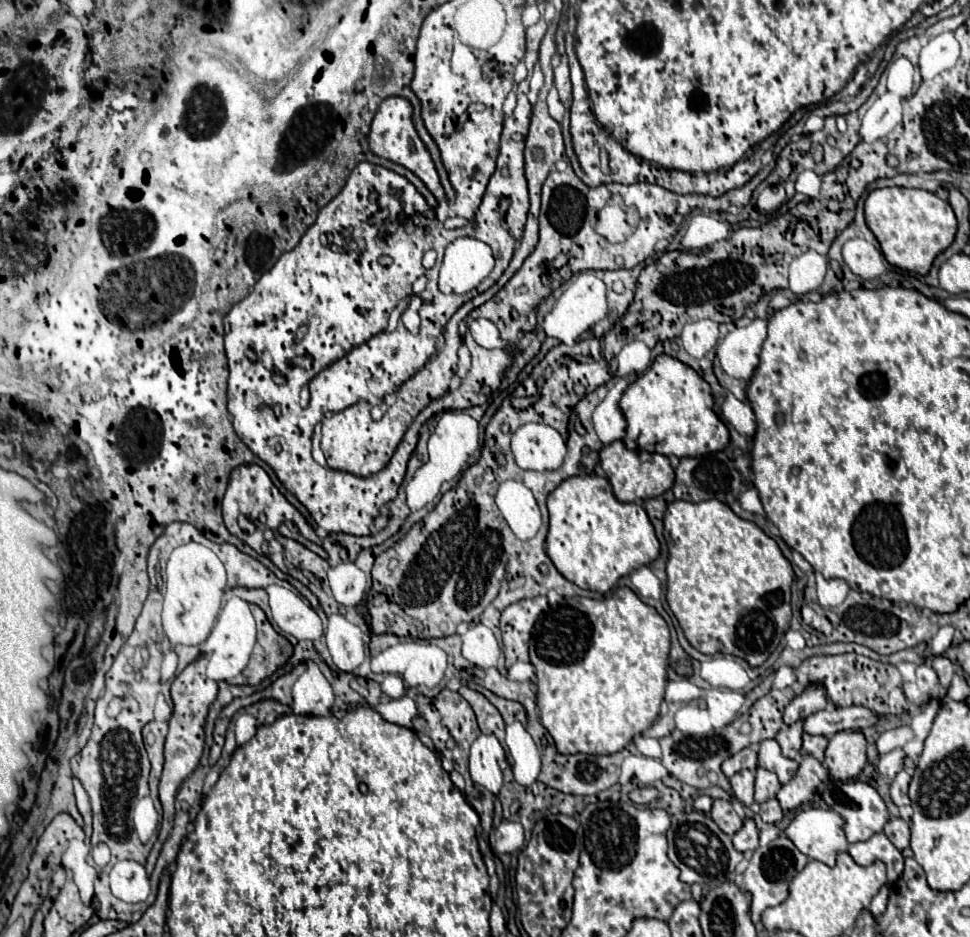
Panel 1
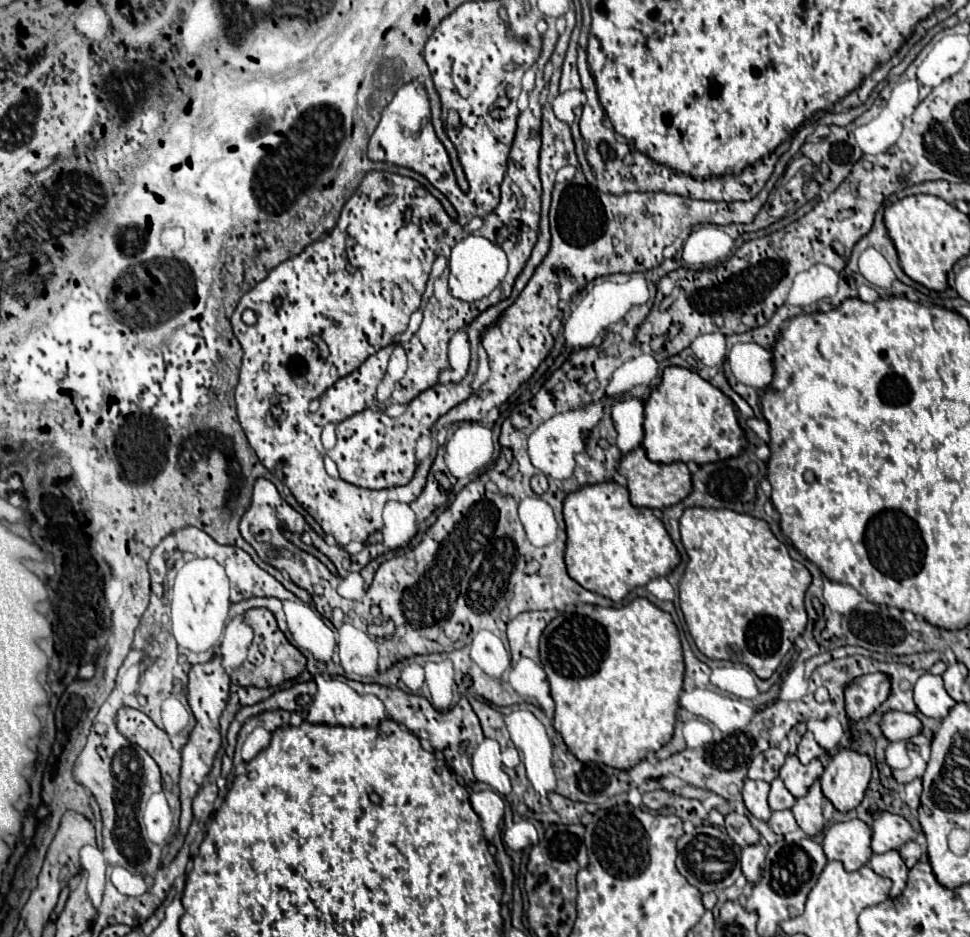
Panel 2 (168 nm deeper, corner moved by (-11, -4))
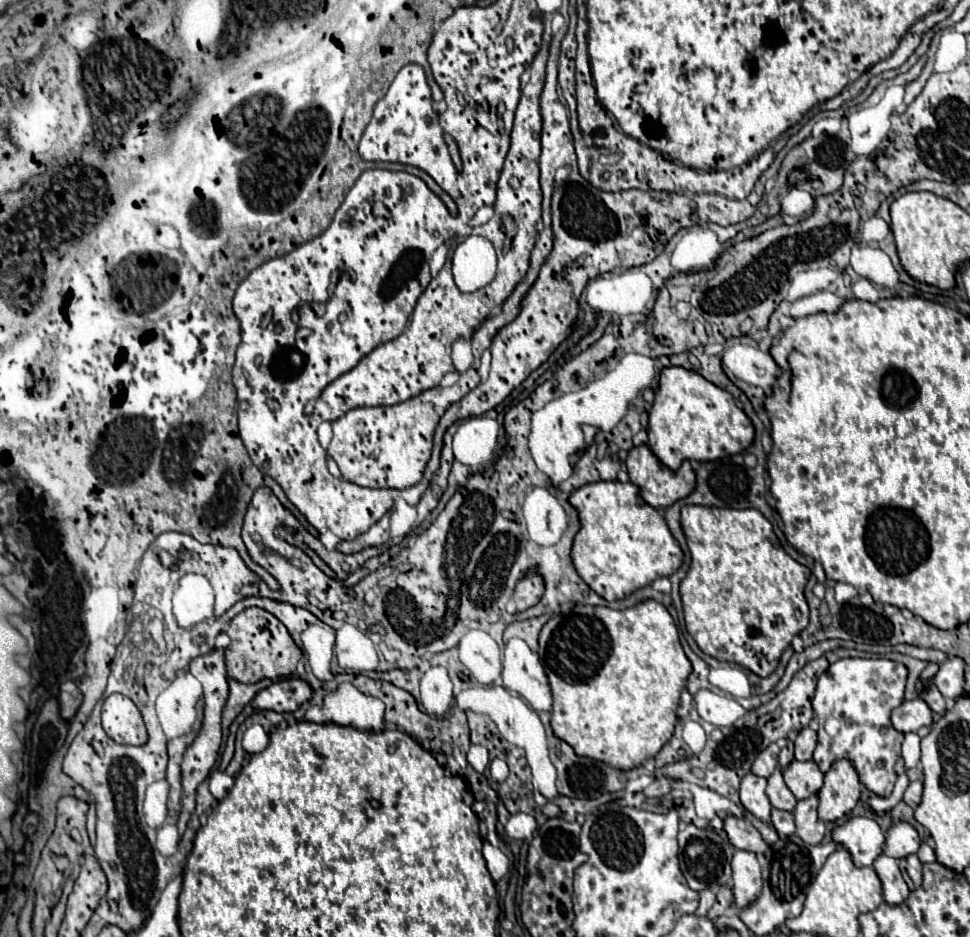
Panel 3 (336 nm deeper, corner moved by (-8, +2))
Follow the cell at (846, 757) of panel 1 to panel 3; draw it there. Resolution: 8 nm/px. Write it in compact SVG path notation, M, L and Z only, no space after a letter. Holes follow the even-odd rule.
M837 760L825 774L825 784L819 792L819 820L835 822L845 818L861 796L859 776L849 760Z

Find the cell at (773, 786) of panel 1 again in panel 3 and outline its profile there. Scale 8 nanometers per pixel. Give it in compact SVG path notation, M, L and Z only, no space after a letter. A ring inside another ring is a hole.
M779 768L769 776L767 796L769 796L771 804L773 804L773 808L787 810L787 812L793 812L795 810L797 800L793 796L793 792L787 788L787 784L783 782L783 776L781 776L781 770Z

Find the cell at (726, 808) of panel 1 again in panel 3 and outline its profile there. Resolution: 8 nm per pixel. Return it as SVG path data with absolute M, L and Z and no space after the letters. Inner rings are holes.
M727 816L725 818L725 832L727 832L729 842L739 850L747 850L747 852L753 852L753 854L763 854L765 848L767 848L765 840L753 828L753 824L749 824L741 818Z

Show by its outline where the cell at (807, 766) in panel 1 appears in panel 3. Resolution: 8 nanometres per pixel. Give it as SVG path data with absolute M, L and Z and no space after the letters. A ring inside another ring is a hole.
M809 796L807 800L797 802L793 816L797 824L797 836L811 846L821 844L825 836L825 824L817 818L817 796Z

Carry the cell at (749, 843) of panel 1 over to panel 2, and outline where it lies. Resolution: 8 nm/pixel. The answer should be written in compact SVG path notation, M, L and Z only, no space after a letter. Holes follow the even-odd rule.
M760 842L742 850L742 872L750 884L756 884L760 880L764 858L766 858L766 848Z

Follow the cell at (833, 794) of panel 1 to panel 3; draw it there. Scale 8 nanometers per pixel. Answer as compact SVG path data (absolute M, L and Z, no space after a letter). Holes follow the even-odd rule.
M899 822L899 824L893 824L887 834L885 834L887 842L885 842L885 854L891 856L891 858L905 858L907 854L917 854L919 846L921 846L921 840L919 840L919 834L917 830L907 824L907 822Z

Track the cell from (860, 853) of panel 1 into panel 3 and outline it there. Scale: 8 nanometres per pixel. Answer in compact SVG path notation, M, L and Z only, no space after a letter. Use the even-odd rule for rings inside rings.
M881 854L875 860L873 866L875 866L875 872L881 878L881 884L883 884L883 900L887 904L891 904L891 906L903 904L905 898L907 898L907 894L909 894L909 888L907 888L903 876L901 876L897 860Z

